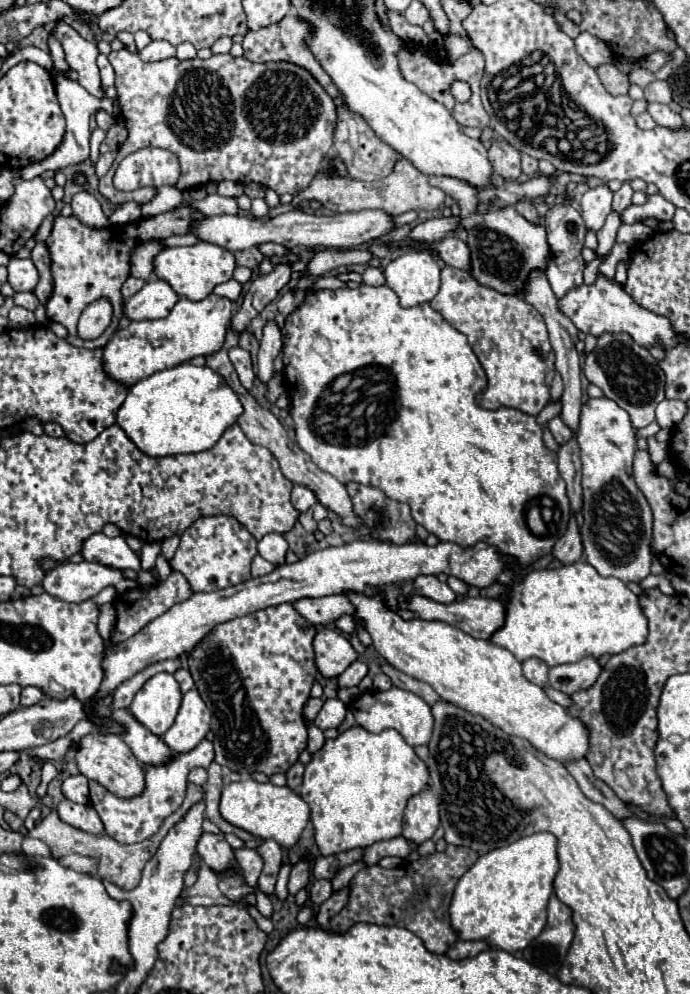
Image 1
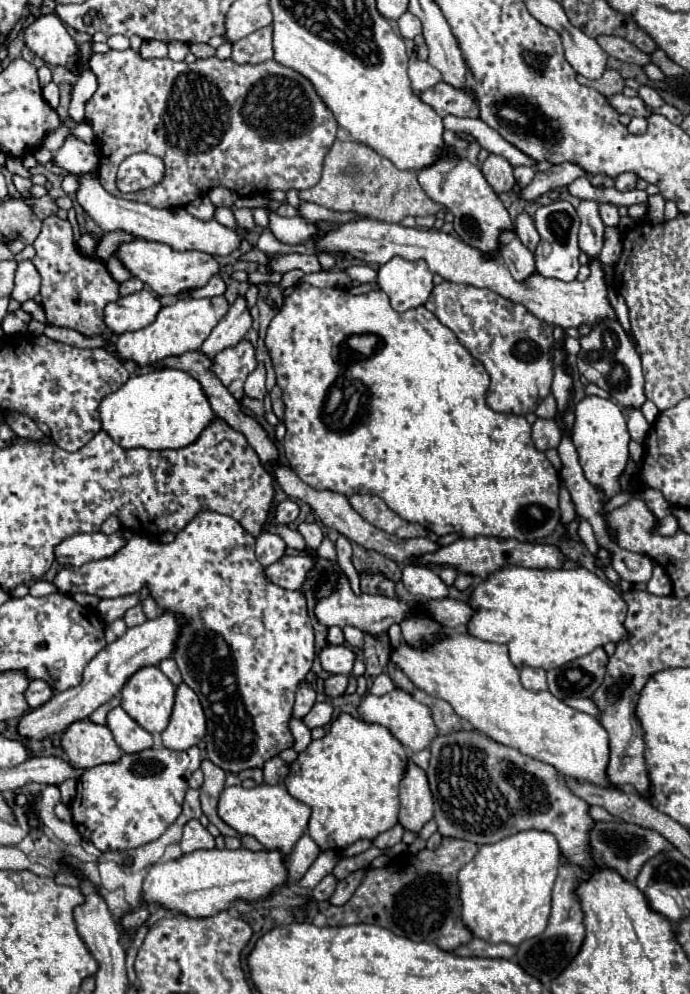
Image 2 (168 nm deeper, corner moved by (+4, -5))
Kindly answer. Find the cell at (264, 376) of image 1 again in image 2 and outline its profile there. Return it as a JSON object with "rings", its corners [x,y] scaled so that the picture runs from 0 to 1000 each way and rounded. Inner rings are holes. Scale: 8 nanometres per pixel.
{"rings":[[[375,363],[372,371],[355,383],[355,397],[370,399],[370,401],[381,401],[384,395],[387,395],[387,391],[384,391],[384,365]]]}

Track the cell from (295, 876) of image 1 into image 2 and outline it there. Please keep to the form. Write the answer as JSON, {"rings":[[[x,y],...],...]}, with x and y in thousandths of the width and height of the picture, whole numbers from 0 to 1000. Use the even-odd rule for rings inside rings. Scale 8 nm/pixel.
{"rings":[[[442,838],[442,840],[430,846],[425,858],[419,860],[419,866],[416,866],[416,878],[419,878],[416,888],[419,888],[419,890],[430,888],[430,886],[445,878],[445,874],[448,874],[451,868],[459,864],[459,860],[462,860],[462,852],[459,852],[457,846]]]}

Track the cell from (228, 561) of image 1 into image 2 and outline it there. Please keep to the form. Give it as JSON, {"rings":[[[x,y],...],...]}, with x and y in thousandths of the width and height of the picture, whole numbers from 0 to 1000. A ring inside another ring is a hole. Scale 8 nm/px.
{"rings":[[[294,514],[254,538],[251,546],[236,548],[193,538],[167,560],[129,564],[117,570],[91,570],[77,582],[77,589],[88,599],[126,597],[146,603],[201,597],[207,589],[216,589],[216,595],[233,613],[271,621],[251,663],[259,669],[265,687],[286,697],[294,709],[300,721],[297,747],[303,766],[338,780],[355,774],[381,774],[384,766],[425,752],[419,723],[425,719],[428,697],[457,663],[454,631],[439,597],[390,587],[381,580],[381,568],[370,562],[367,550],[370,542],[338,520]]]}

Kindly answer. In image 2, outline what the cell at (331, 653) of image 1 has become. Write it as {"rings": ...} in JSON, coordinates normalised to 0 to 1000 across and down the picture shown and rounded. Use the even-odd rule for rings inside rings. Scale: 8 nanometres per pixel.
{"rings":[[[471,649],[462,657],[462,665],[465,665],[465,671],[480,679],[509,677],[514,657],[500,649]]]}

